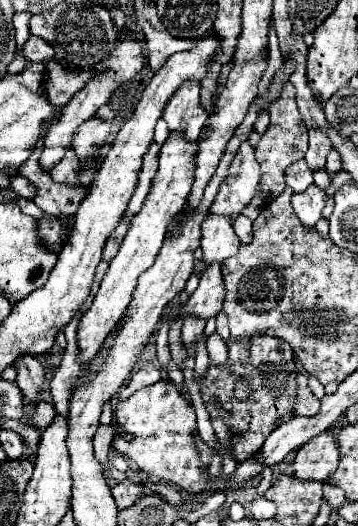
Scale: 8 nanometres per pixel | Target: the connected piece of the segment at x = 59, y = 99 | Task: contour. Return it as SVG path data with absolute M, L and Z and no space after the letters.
M50 61L46 65L46 75L44 75L44 91L46 97L52 105L64 107L70 103L76 91L86 87L90 83L90 75L94 75L92 69L68 69L62 67L60 63Z

